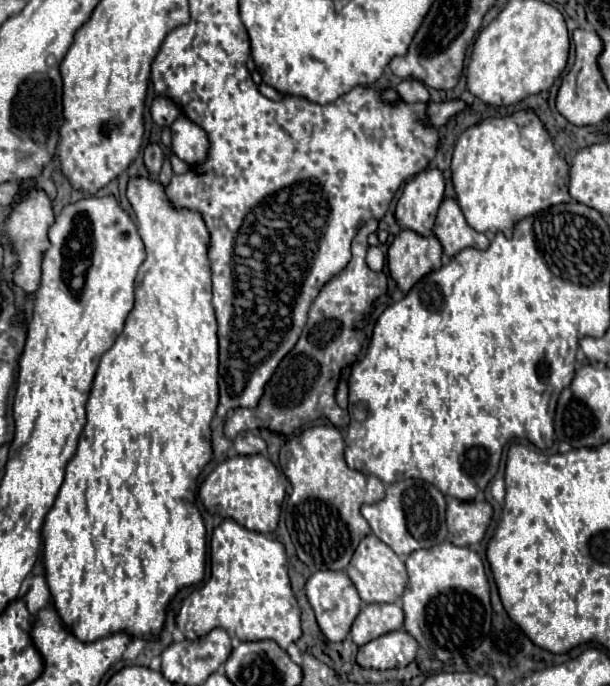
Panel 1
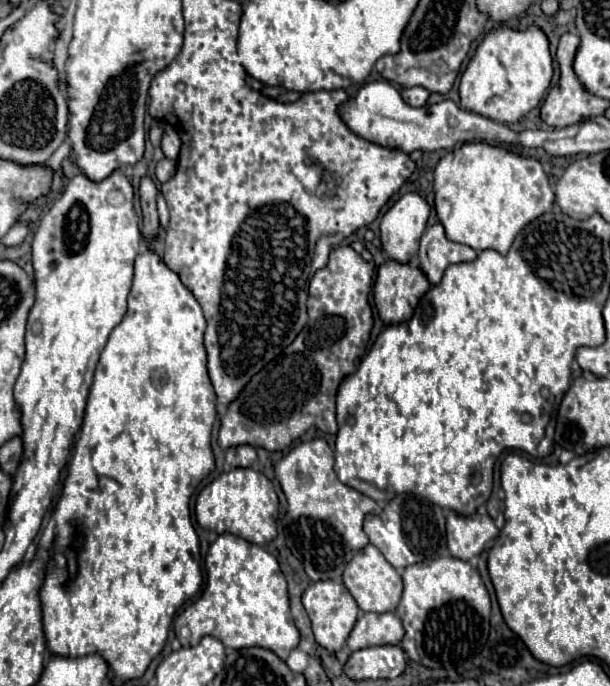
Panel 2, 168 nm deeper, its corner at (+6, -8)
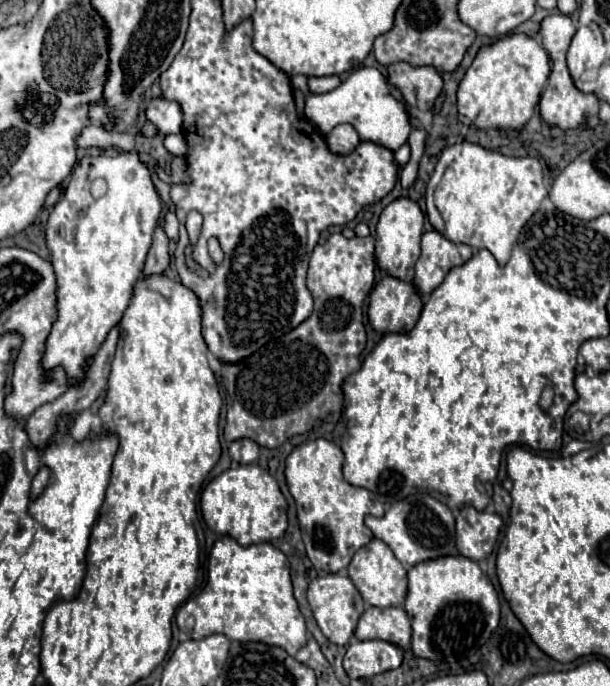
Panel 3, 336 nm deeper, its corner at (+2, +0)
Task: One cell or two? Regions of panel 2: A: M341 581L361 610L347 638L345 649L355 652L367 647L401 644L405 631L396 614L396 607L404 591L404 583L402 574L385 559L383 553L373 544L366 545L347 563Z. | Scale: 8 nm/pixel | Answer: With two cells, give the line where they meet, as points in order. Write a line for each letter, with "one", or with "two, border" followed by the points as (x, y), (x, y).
A: two, border (361, 612), (378, 612), (395, 612)

